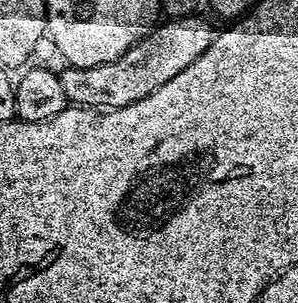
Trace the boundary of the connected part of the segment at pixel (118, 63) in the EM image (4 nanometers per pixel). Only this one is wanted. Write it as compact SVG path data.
M198 17L170 18L166 23L155 25L145 38L128 48L124 56L109 64L87 70L63 69L60 77L67 103L87 108L124 108L136 100L144 100L144 96L156 92L160 84L168 84L176 72L184 72L184 68L212 44L216 26Z

